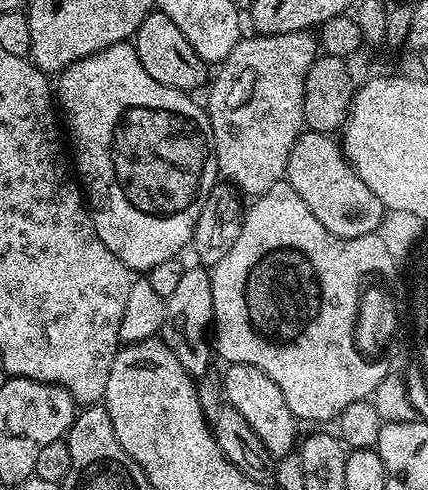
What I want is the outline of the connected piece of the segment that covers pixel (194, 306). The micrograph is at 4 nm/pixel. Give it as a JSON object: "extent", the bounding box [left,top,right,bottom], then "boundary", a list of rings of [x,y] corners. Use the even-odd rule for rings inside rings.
{"extent":[161,263,214,379],"boundary":[[[194,263],[191,269],[190,266],[183,268],[182,278],[180,279],[180,284],[176,286],[176,291],[172,291],[172,295],[168,295],[165,298],[166,318],[162,324],[161,340],[166,342],[166,345],[172,351],[172,355],[176,355],[176,359],[180,359],[180,367],[184,367],[186,373],[195,379],[201,379],[203,375],[211,372],[212,369],[212,365],[210,365],[210,353],[212,357],[212,349],[208,344],[208,334],[211,332],[214,320],[210,269],[198,263]]]}

